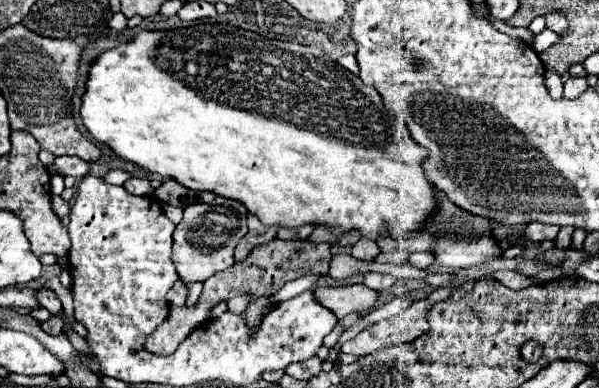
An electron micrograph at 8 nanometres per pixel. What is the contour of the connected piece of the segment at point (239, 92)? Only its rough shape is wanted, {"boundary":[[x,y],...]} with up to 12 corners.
{"boundary":[[223,23],[89,67],[115,155],[265,225],[407,239],[435,195],[375,87]]}

